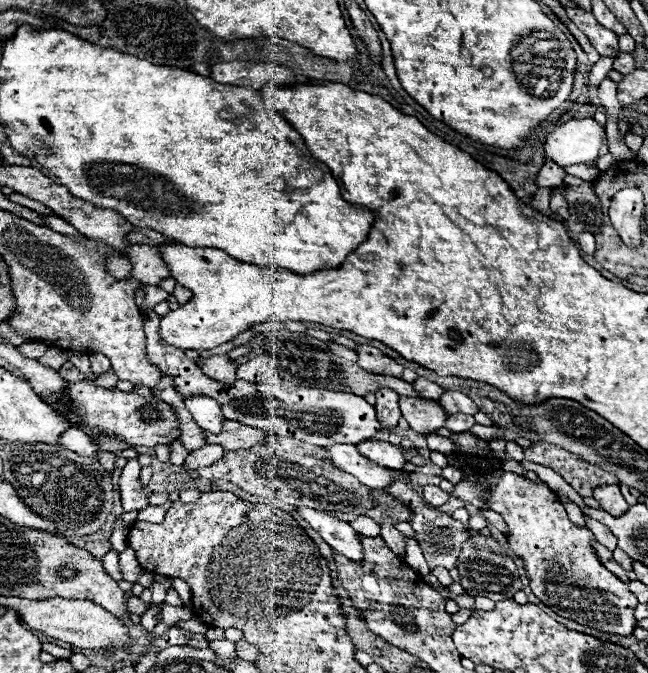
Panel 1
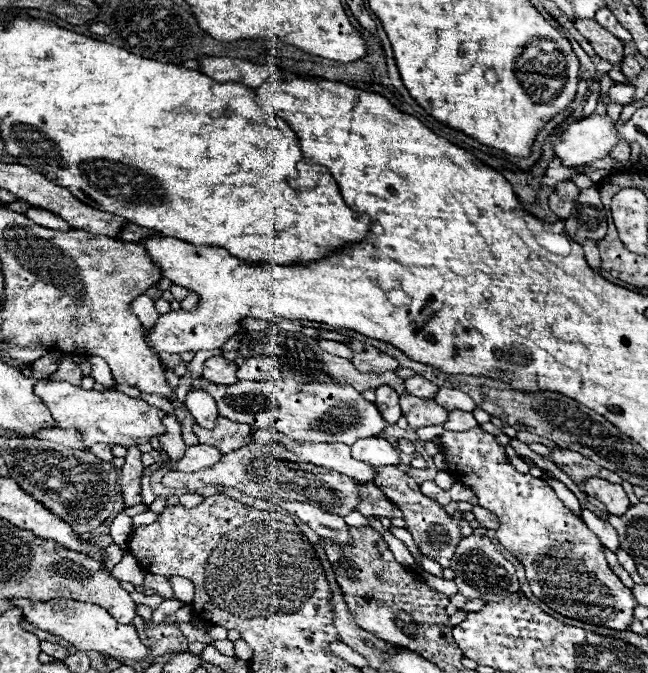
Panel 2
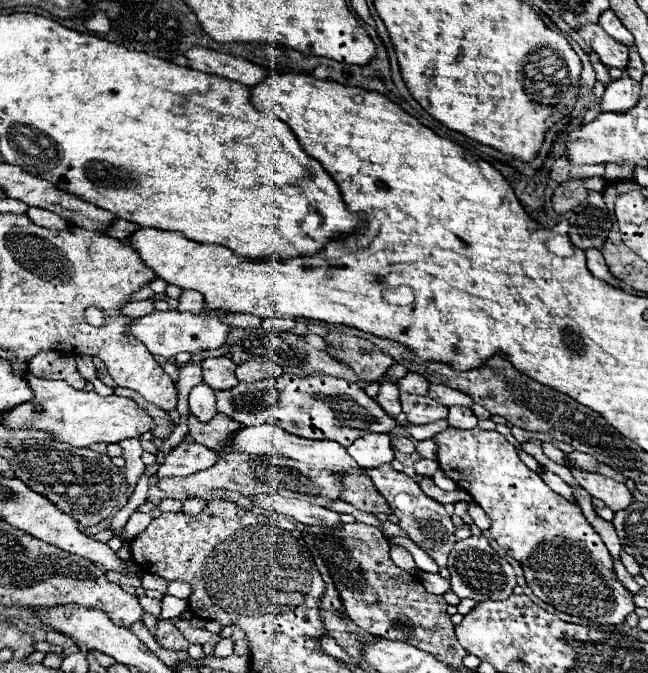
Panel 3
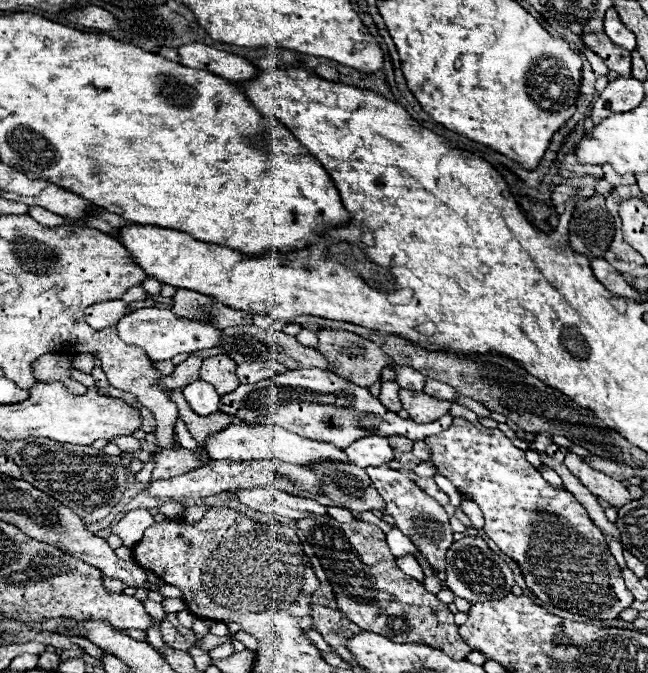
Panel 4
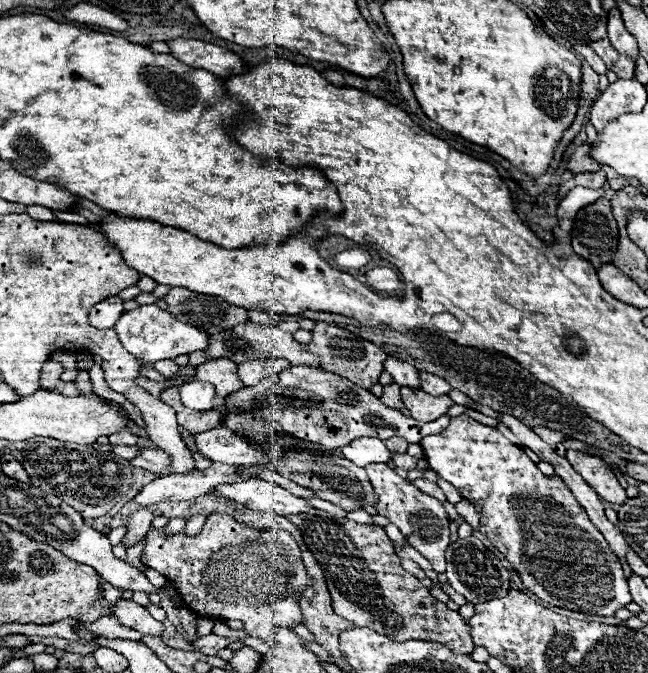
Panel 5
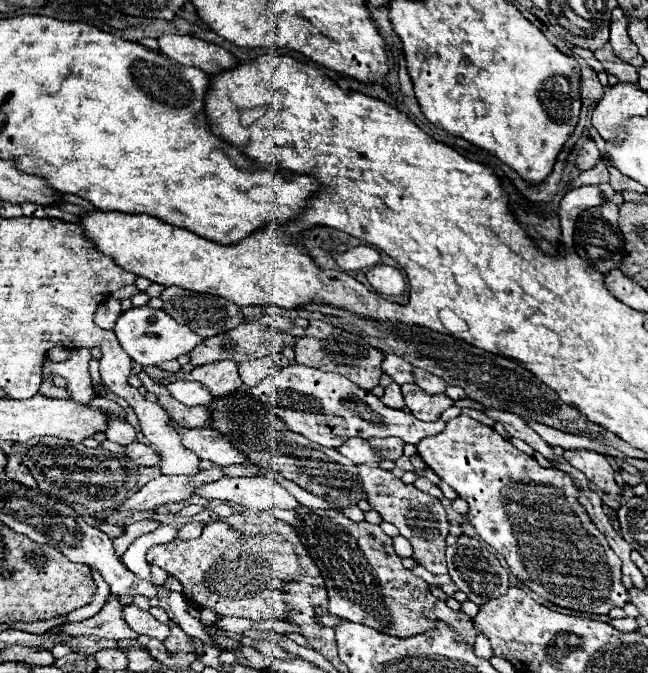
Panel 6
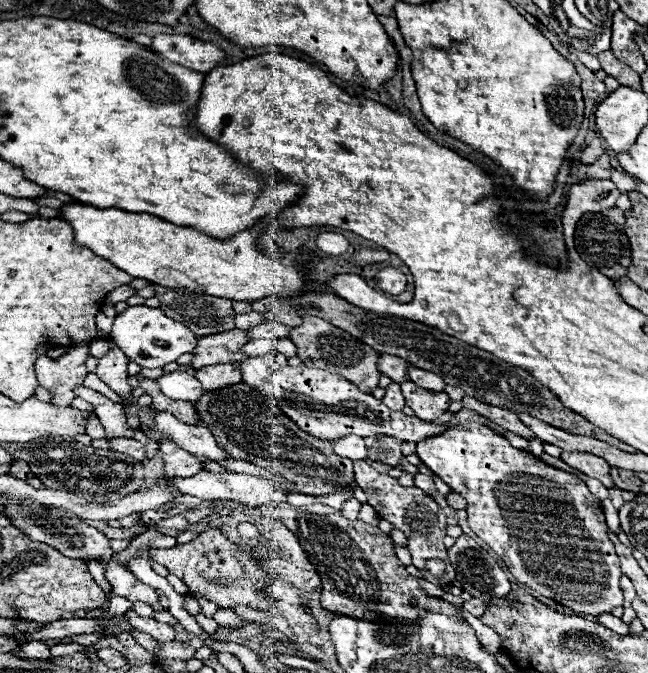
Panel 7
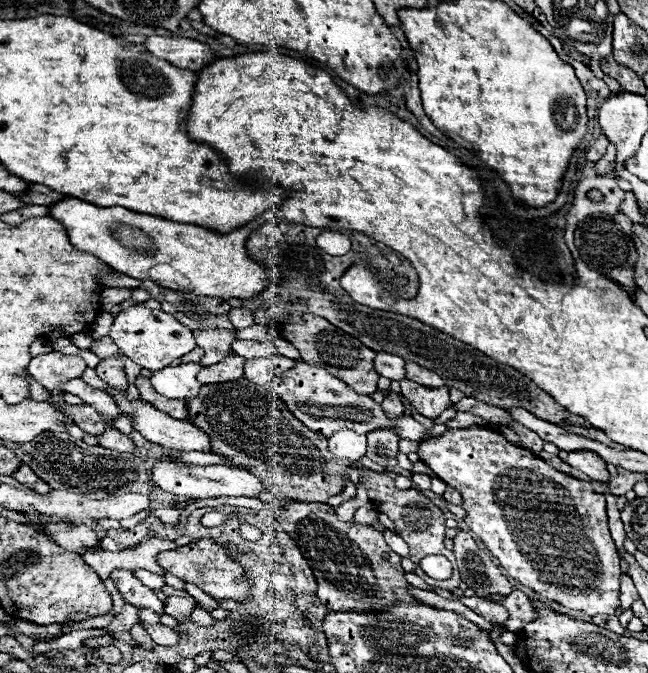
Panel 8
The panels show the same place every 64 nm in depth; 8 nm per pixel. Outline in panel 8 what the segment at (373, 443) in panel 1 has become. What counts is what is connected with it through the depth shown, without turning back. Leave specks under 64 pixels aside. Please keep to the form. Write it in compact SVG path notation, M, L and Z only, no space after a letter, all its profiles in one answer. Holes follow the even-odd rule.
M342 430L336 432L332 438L328 438L328 448L334 456L356 462L366 454L366 436L356 434L352 430Z

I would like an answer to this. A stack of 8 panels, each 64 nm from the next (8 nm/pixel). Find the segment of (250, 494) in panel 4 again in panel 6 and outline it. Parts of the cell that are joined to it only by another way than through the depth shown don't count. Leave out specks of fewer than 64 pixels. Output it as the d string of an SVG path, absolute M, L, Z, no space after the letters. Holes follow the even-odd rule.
M220 478L198 488L198 494L210 500L226 500L250 510L296 510L300 502L272 478Z

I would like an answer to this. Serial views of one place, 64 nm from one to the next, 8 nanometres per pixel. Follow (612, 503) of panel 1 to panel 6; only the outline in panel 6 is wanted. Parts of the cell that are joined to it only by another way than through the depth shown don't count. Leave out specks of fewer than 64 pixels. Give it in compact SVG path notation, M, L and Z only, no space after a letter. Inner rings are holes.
M564 452L564 458L584 472L584 476L594 482L604 494L608 494L614 500L622 500L622 488L614 480L614 470L606 456L600 456L598 452Z

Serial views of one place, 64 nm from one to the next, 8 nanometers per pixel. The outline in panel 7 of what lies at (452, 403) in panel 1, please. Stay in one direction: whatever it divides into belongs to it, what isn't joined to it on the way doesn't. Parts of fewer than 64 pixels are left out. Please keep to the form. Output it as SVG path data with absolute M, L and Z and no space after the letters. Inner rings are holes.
M410 366L408 372L410 372L410 380L414 384L418 384L420 388L426 388L426 390L432 390L432 392L442 392L444 386L446 386L444 380L436 374L432 374L432 372L426 372L426 370L420 370L420 368L414 368L414 366Z

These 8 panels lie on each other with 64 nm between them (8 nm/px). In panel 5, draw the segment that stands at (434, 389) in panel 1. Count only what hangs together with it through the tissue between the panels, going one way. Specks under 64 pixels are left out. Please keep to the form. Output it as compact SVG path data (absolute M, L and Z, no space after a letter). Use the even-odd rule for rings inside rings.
M388 358L384 362L384 370L394 376L396 384L408 388L420 388L420 374L416 368L412 368L412 364L400 362L398 358Z

